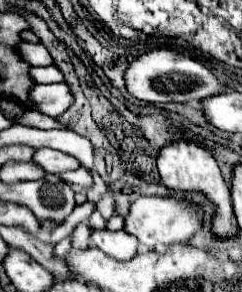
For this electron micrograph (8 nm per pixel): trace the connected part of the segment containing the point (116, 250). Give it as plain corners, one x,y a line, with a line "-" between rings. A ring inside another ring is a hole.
89,229
93,243
115,259
131,259
137,253
137,239
129,235
125,229
111,231
111,229

